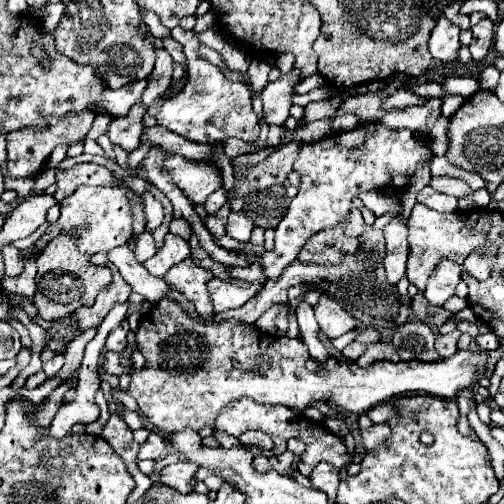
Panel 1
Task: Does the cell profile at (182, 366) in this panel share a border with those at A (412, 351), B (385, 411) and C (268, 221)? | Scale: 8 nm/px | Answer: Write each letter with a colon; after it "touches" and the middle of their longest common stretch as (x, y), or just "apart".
A: touches (421, 360)
B: touches (378, 403)
C: apart

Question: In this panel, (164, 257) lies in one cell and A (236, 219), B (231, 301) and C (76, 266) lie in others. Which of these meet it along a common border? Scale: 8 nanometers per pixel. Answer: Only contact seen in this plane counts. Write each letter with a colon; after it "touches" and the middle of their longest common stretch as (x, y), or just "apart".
A: apart
B: apart
C: apart

